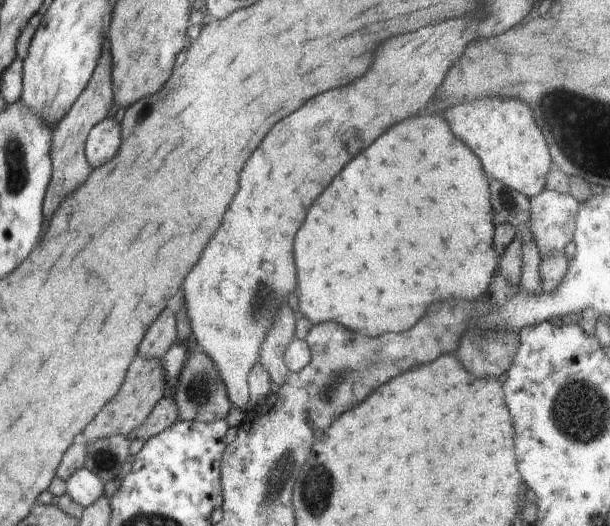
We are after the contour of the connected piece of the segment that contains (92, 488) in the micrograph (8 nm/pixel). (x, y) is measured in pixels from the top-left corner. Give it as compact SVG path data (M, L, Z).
M84 467L76 470L65 482L68 496L84 508L104 496L104 482Z

